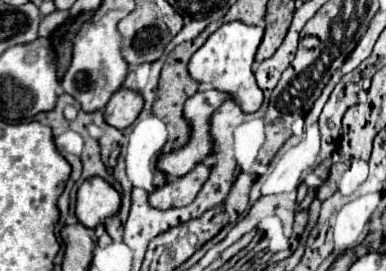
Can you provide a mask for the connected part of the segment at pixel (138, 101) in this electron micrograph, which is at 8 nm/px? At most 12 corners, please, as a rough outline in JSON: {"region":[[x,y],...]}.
{"region":[[120,88],[104,110],[114,128],[128,128],[144,108],[144,98]]}

